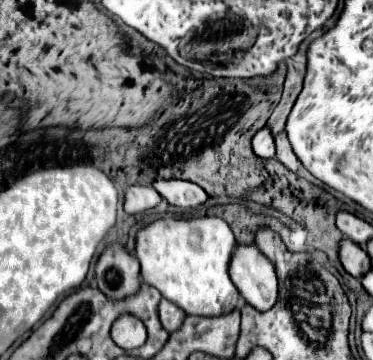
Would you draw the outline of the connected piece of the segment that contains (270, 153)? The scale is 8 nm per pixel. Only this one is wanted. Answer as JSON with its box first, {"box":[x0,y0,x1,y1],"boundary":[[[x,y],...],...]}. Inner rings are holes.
{"box":[252,125,274,159],"boundary":[[[268,125],[262,127],[262,129],[254,135],[254,139],[252,139],[252,149],[254,149],[254,153],[256,153],[258,157],[262,157],[262,159],[272,159],[272,157],[274,157],[274,137],[272,137]]]}

